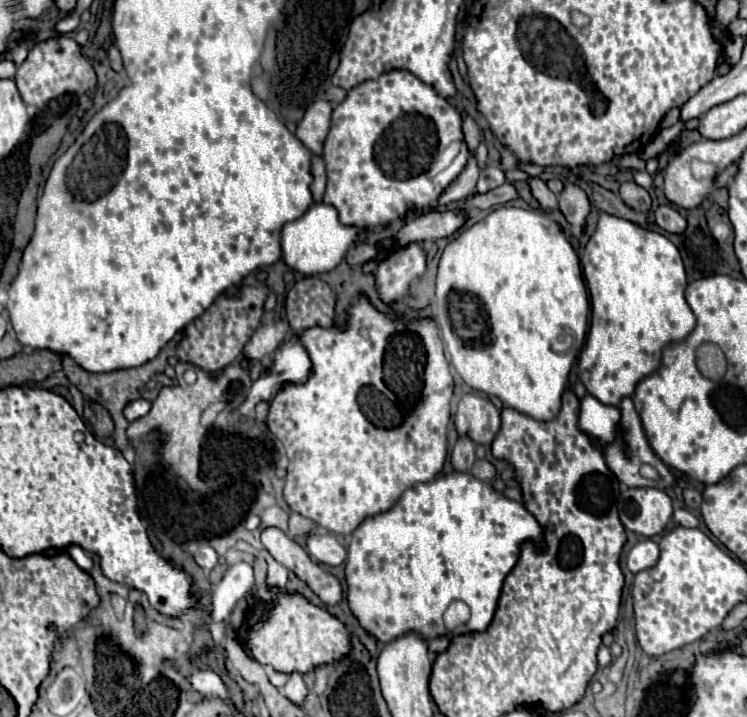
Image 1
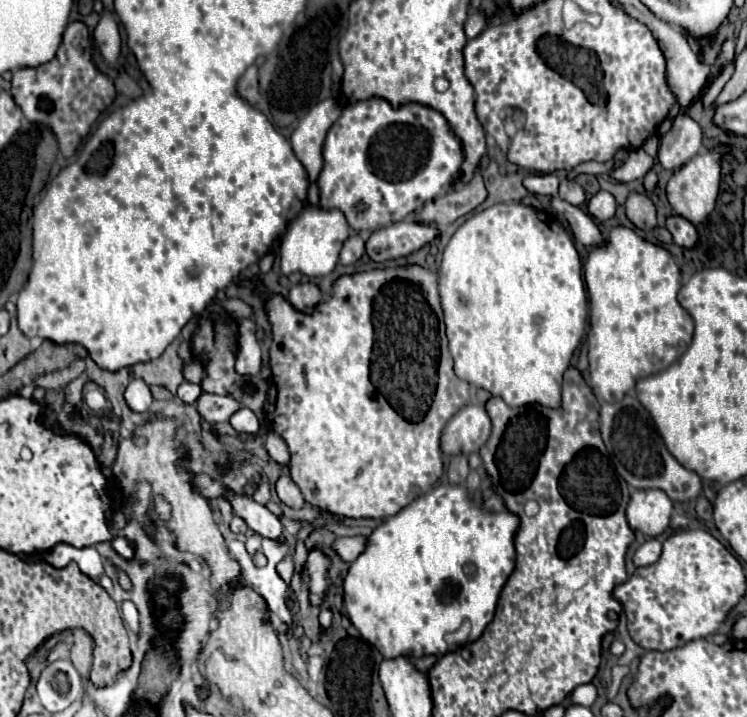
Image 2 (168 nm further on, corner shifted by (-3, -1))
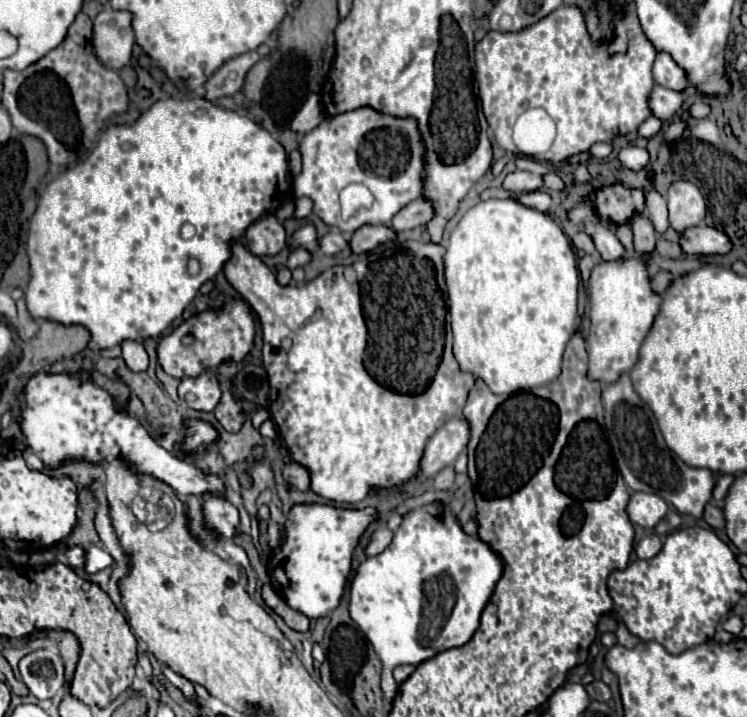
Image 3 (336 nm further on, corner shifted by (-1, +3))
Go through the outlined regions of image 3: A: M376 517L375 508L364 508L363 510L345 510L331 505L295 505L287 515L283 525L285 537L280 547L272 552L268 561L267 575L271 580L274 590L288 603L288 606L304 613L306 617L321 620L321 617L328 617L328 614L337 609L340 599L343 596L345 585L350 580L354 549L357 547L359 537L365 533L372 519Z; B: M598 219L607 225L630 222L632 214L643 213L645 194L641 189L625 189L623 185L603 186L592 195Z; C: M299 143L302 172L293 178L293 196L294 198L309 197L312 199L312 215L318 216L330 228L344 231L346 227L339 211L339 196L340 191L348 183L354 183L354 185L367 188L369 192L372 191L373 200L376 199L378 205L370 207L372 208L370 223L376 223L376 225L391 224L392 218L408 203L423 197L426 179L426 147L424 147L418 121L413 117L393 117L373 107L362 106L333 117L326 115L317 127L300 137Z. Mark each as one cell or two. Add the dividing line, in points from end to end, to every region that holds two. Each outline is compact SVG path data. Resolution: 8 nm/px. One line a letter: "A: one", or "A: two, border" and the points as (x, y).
A: one
B: one
C: one

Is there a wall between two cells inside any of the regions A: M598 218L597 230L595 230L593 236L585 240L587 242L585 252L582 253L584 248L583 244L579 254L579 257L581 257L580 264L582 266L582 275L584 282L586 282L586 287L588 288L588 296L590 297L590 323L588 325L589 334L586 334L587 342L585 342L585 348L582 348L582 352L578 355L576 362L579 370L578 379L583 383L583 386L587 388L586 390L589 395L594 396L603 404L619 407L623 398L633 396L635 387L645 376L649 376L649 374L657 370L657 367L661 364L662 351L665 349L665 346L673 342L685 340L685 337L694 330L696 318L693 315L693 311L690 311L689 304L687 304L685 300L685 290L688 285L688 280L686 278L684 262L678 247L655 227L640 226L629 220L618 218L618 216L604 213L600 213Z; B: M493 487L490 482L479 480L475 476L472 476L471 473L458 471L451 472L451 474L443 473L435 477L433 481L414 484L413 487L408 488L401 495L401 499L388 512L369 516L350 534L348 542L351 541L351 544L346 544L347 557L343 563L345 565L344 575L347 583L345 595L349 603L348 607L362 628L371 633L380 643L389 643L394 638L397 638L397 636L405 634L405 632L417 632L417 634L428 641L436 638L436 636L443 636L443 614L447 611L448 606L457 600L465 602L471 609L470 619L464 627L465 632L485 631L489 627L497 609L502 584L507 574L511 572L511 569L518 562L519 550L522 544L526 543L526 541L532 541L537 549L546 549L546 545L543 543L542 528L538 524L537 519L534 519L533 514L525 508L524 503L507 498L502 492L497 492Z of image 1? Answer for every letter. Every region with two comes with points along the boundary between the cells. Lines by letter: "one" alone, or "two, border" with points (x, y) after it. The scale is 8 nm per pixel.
A: one
B: one

